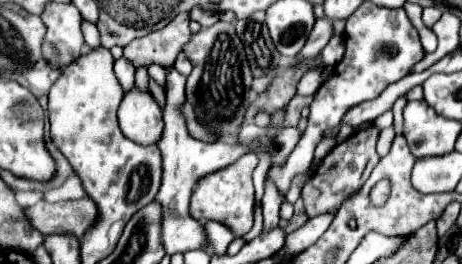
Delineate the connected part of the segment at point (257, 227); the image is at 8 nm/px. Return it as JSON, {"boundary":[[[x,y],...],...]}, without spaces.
{"boundary":[[[258,192],[255,193],[255,198],[257,199],[255,210],[254,210],[254,224],[251,230],[243,236],[243,239],[246,242],[249,242],[260,235],[263,229],[263,214],[262,208],[260,205],[260,200],[262,198],[258,198]]]}

